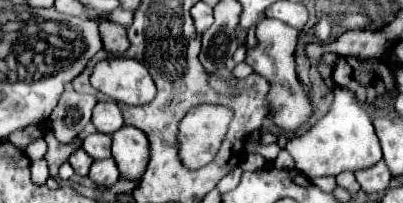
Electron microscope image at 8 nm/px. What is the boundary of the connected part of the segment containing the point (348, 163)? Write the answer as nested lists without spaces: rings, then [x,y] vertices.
[[[340,86],[334,88],[334,102],[330,112],[320,118],[308,132],[290,138],[286,150],[294,158],[296,168],[308,178],[338,176],[344,170],[356,172],[374,166],[378,160],[382,160],[380,142],[374,132],[368,110],[356,100],[354,92]]]

